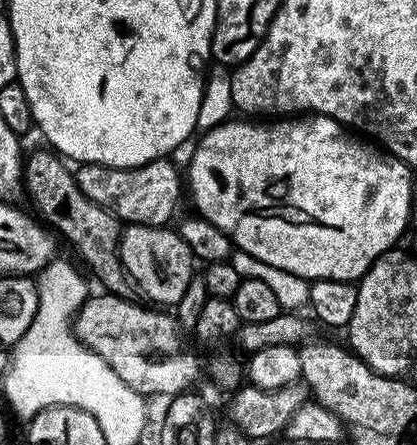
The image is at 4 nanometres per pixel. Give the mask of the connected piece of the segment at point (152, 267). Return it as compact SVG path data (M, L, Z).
M128 224L120 234L119 257L128 276L137 281L152 304L173 307L180 301L195 274L195 258L189 245L169 227Z

